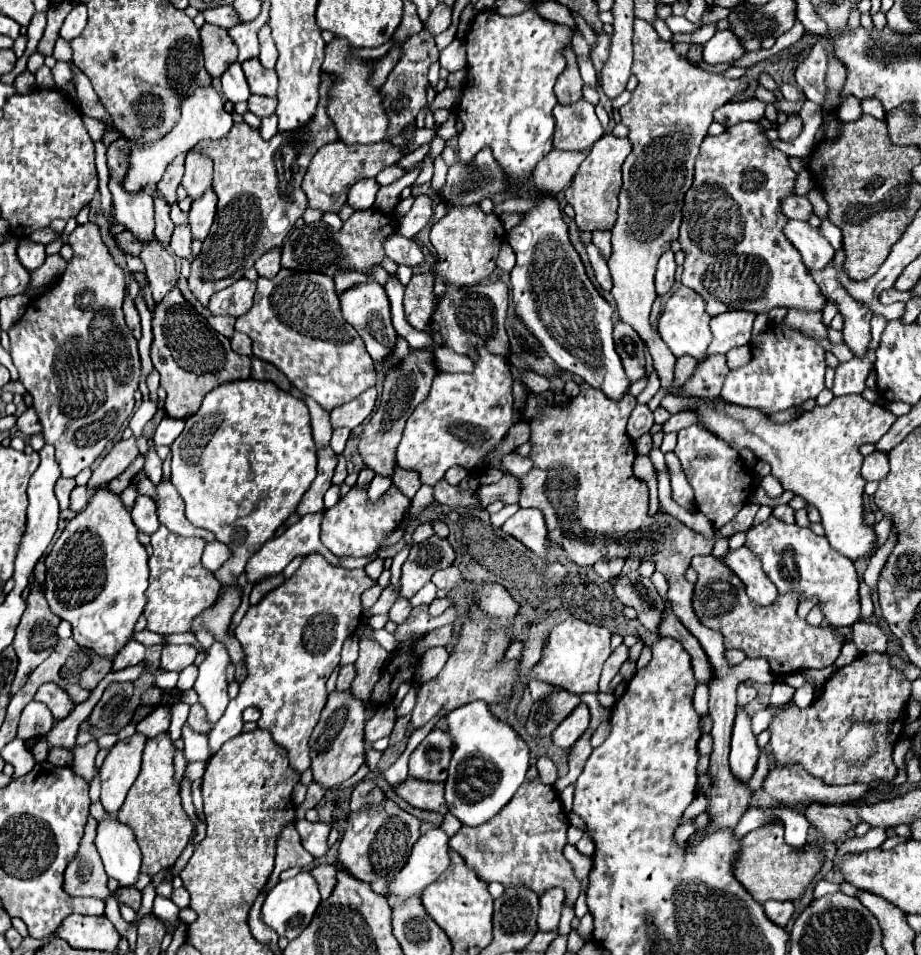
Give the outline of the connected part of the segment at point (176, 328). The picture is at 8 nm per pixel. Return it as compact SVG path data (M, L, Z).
M174 288L162 304L156 304L152 326L152 362L160 374L160 386L168 392L166 414L170 418L188 418L198 412L204 396L216 386L250 378L250 358L236 354L230 348L230 340L214 332L210 326L206 328L206 318L196 314L178 288Z

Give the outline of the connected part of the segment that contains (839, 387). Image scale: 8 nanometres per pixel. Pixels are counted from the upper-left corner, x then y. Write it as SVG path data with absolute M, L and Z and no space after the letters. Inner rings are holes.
M874 314L872 316L872 340L868 344L868 350L862 358L852 358L838 366L834 388L832 388L834 396L860 394L866 388L865 381L876 362L876 348L880 344L880 336L884 328L886 328L886 318L880 314ZM862 370L868 370L868 374L864 374Z

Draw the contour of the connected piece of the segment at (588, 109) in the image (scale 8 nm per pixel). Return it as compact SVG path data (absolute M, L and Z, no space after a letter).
M580 98L574 104L556 104L554 106L556 132L554 148L580 152L592 148L604 136L604 128L594 114L594 104Z

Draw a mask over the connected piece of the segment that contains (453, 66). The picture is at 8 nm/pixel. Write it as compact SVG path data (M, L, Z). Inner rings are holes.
M454 38L450 46L446 46L440 54L440 66L448 72L456 72L466 66L466 44L460 38Z

